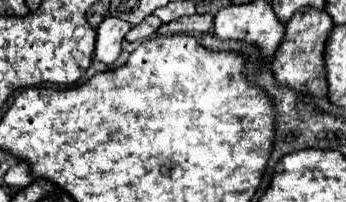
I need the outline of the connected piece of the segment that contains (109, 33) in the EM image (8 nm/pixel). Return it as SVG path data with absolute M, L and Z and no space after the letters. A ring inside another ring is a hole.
M106 16L102 24L96 28L96 50L94 50L96 60L104 64L112 64L120 56L124 36L128 34L130 28L132 26L126 24L124 20Z

